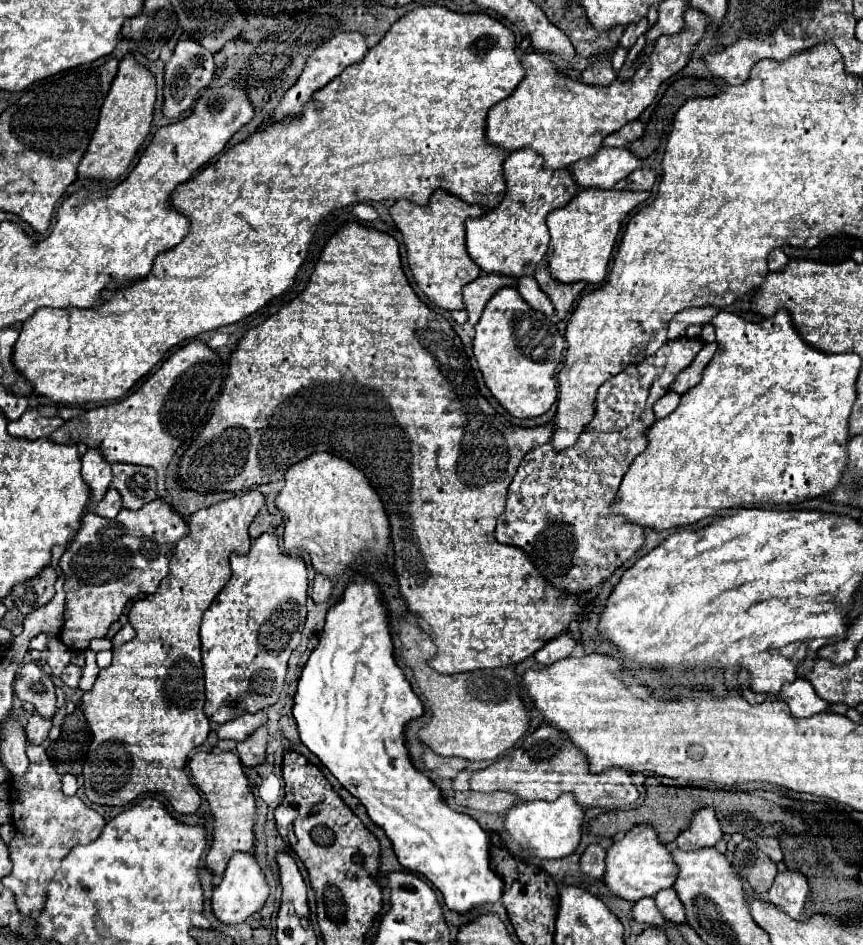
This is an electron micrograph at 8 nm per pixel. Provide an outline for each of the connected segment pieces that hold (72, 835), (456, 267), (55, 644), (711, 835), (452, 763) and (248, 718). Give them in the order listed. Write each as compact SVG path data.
M27 745L27 757L31 761L27 775L11 781L13 825L17 833L9 843L13 871L7 879L3 879L3 885L15 893L15 901L23 917L37 917L45 901L47 881L53 877L59 861L71 847L91 843L99 837L105 821L79 797L63 795L61 777L53 769L45 745Z
M441 189L431 195L427 205L415 205L401 199L391 207L391 217L405 239L409 269L415 283L441 309L465 309L461 289L481 275L481 267L471 261L465 247L465 221L471 217L481 217L483 213L485 211L481 205L467 205Z
M50 637L46 661L54 676L61 676L63 669L70 663L71 656L72 651L61 640Z
M705 807L699 809L699 813L695 813L695 817L691 819L691 827L675 839L675 845L679 849L705 849L715 847L721 837L723 831L713 809Z
M427 749L427 753L423 755L423 761L427 765L429 771L445 777L445 779L453 779L459 771L467 769L469 761L467 759L457 759L457 757L441 757L435 755L431 749Z
M265 711L259 713L245 713L233 721L227 721L223 725L219 725L217 735L219 739L235 739L235 741L243 741L247 739L257 727L267 723L267 715Z

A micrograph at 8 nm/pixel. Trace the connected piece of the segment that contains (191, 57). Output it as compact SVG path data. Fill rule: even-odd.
M183 39L177 43L175 53L171 61L165 65L165 87L163 87L163 115L165 117L179 117L183 111L191 109L191 105L197 99L197 93L205 87L209 87L213 79L215 63L213 63L213 53L209 53L205 47L201 47L197 41Z

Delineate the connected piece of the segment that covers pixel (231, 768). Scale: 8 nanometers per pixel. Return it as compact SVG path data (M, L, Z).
M199 751L191 757L189 769L191 769L191 777L193 777L195 785L205 793L211 813L213 813L213 843L205 857L205 867L211 873L221 875L233 853L237 853L237 851L251 853L253 851L255 797L249 791L249 783L247 783L247 777L245 777L245 771L243 771L243 765L241 765L237 753L229 753L229 751L203 753L203 751Z

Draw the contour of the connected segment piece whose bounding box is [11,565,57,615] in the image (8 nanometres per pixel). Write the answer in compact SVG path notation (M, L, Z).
M47 565L33 579L15 585L15 589L11 591L11 599L15 607L23 615L29 615L33 609L47 605L55 595L55 581L57 581L57 573L51 565Z

